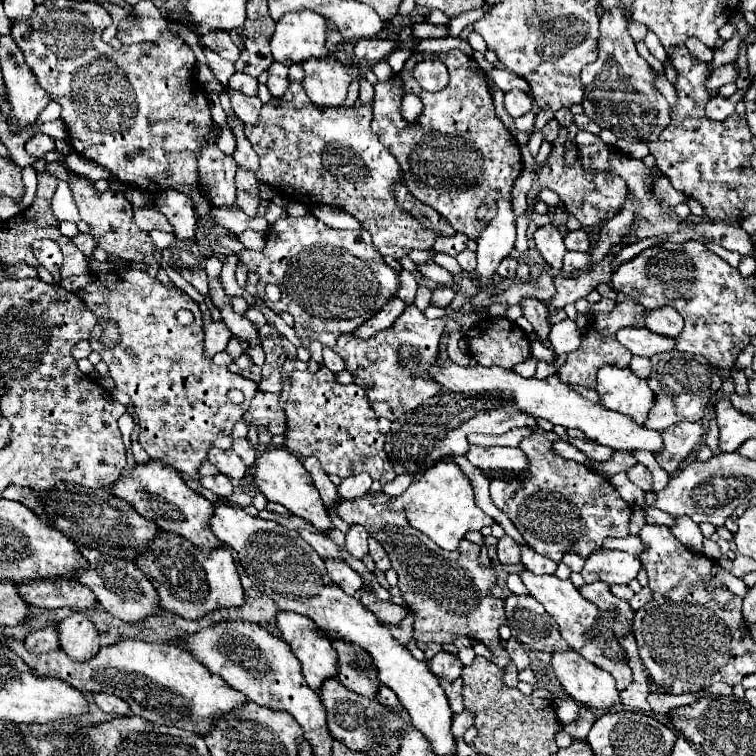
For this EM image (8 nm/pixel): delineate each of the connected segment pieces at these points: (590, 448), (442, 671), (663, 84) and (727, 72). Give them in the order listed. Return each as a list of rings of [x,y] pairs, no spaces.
[[[569,439],[569,443],[575,445],[579,451],[583,451],[593,461],[607,461],[613,455],[613,449],[607,449],[591,439]]]
[[[441,651],[441,653],[437,653],[437,655],[431,659],[429,669],[431,669],[431,673],[437,675],[437,677],[445,677],[445,679],[449,679],[449,681],[455,681],[455,679],[461,677],[463,663],[461,663],[461,659],[459,659],[457,655]]]
[[[655,75],[655,83],[657,83],[657,89],[663,93],[663,97],[667,99],[667,103],[669,103],[671,107],[675,107],[675,105],[677,105],[677,91],[675,91],[675,87],[667,81],[667,77]]]
[[[727,65],[727,67],[715,69],[715,71],[709,75],[709,79],[707,79],[707,89],[709,89],[711,93],[717,93],[723,85],[733,83],[735,79],[737,79],[737,73],[735,73],[733,65]]]

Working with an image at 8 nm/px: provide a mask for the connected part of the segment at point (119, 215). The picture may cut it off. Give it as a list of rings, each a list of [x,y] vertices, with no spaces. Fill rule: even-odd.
[[[71,177],[69,187],[73,191],[73,199],[79,207],[79,215],[85,223],[89,223],[91,227],[91,235],[95,237],[97,245],[101,249],[105,249],[109,255],[121,257],[129,263],[141,263],[141,261],[153,266],[158,266],[159,263],[153,255],[155,245],[149,239],[147,233],[139,231],[139,227],[135,225],[131,213],[133,207],[131,203],[125,199],[123,193],[113,193],[113,191],[105,191],[105,193],[95,193],[95,189],[91,187],[91,183],[83,177]]]

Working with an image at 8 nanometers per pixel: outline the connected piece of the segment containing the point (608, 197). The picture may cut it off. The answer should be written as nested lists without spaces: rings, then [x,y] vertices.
[[[561,127],[559,135],[553,143],[551,155],[539,171],[539,185],[543,189],[551,189],[553,193],[557,193],[561,197],[561,201],[565,203],[567,211],[573,213],[583,225],[595,225],[601,219],[611,219],[613,215],[619,213],[621,205],[625,203],[627,183],[619,175],[593,173],[591,169],[583,169],[579,165],[579,153],[571,165],[565,165],[567,141],[569,141],[569,131],[567,131],[567,127]]]

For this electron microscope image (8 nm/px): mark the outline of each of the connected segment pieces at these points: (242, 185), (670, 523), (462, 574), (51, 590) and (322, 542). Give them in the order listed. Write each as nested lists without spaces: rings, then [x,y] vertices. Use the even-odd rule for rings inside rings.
[[[239,167],[235,181],[237,181],[237,205],[249,217],[255,217],[255,211],[259,207],[259,183],[255,179],[255,173]]]
[[[645,509],[645,521],[647,521],[649,525],[675,527],[677,517],[671,517],[671,513],[663,513],[661,509]]]
[[[377,491],[367,493],[355,501],[339,499],[335,513],[349,525],[363,525],[371,537],[375,537],[387,551],[393,569],[399,575],[401,597],[407,601],[409,609],[415,613],[415,639],[425,643],[453,643],[457,635],[467,635],[471,639],[483,641],[493,651],[493,661],[505,669],[511,661],[509,653],[501,647],[499,627],[505,623],[503,601],[491,595],[491,585],[495,583],[495,571],[483,569],[479,565],[481,547],[469,543],[467,539],[459,543],[457,551],[439,549],[427,535],[413,529],[403,511],[389,509],[391,497]]]
[[[77,579],[71,581],[25,581],[25,583],[15,583],[19,589],[19,595],[29,601],[29,605],[35,607],[71,607],[71,609],[81,609],[87,611],[95,605],[95,593],[81,585]]]
[[[301,529],[299,535],[301,535],[301,537],[303,537],[303,539],[323,557],[323,559],[327,559],[327,557],[339,557],[339,559],[341,559],[339,547],[337,547],[327,535],[313,533],[313,531],[309,531],[309,529]]]

